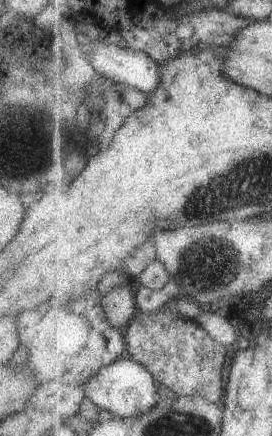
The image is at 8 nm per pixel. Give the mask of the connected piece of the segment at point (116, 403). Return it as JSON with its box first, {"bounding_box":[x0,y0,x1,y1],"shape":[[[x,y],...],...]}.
{"bounding_box":[85,359,161,418],"shape":[[[118,359],[109,366],[100,368],[86,383],[85,395],[88,409],[107,410],[118,418],[148,413],[161,400],[159,384],[147,366],[134,359]]]}

